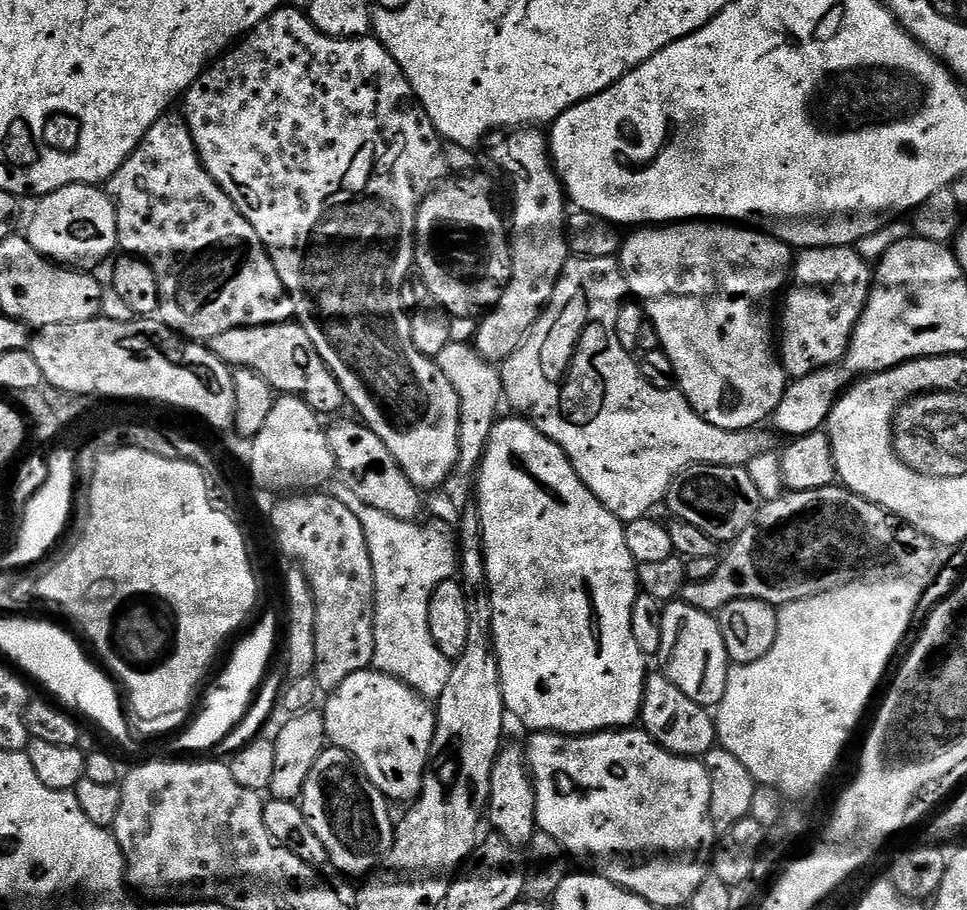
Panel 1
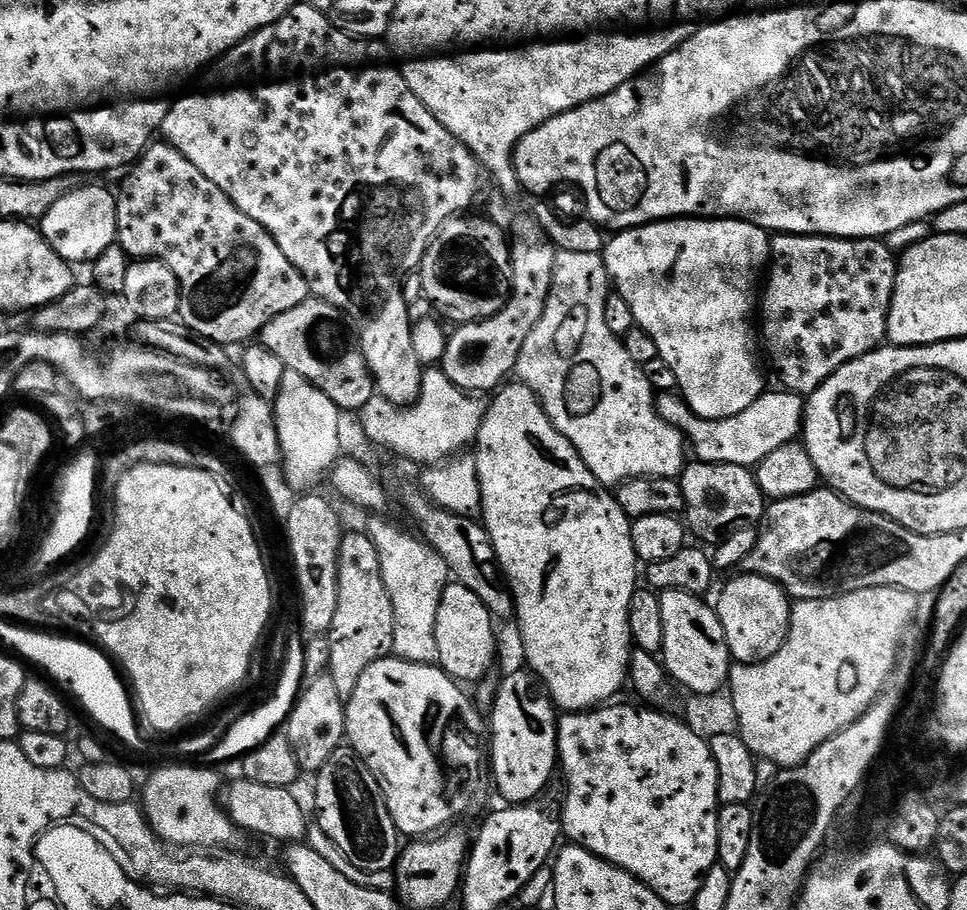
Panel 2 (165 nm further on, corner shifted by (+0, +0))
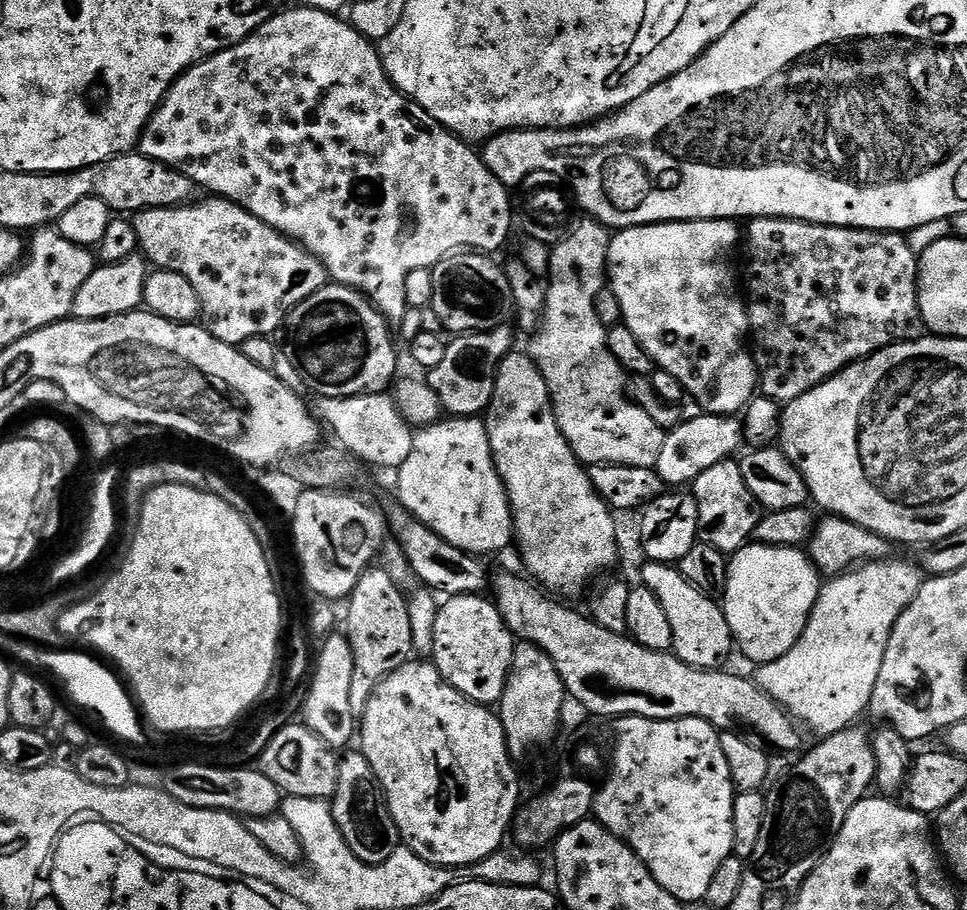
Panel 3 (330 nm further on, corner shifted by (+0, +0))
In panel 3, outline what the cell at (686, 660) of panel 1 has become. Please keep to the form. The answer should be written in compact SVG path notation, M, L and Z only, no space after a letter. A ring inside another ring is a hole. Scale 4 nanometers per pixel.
M645 563L640 576L643 587L649 588L662 602L662 610L666 610L666 618L670 618L672 631L671 651L682 662L695 668L716 670L731 652L734 652L732 631L724 617L724 609L715 600L711 600L702 590L690 586L680 573L679 567L671 564Z

